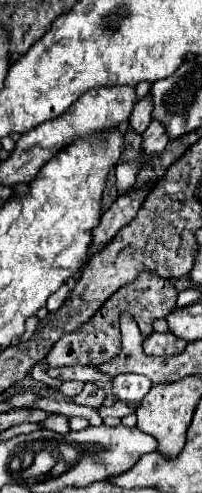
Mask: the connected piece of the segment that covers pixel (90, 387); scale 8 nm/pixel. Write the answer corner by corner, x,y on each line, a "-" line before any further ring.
85,383
83,391
73,399
79,405
89,405
89,407
101,407
105,399
105,391
101,387
97,387
95,383

